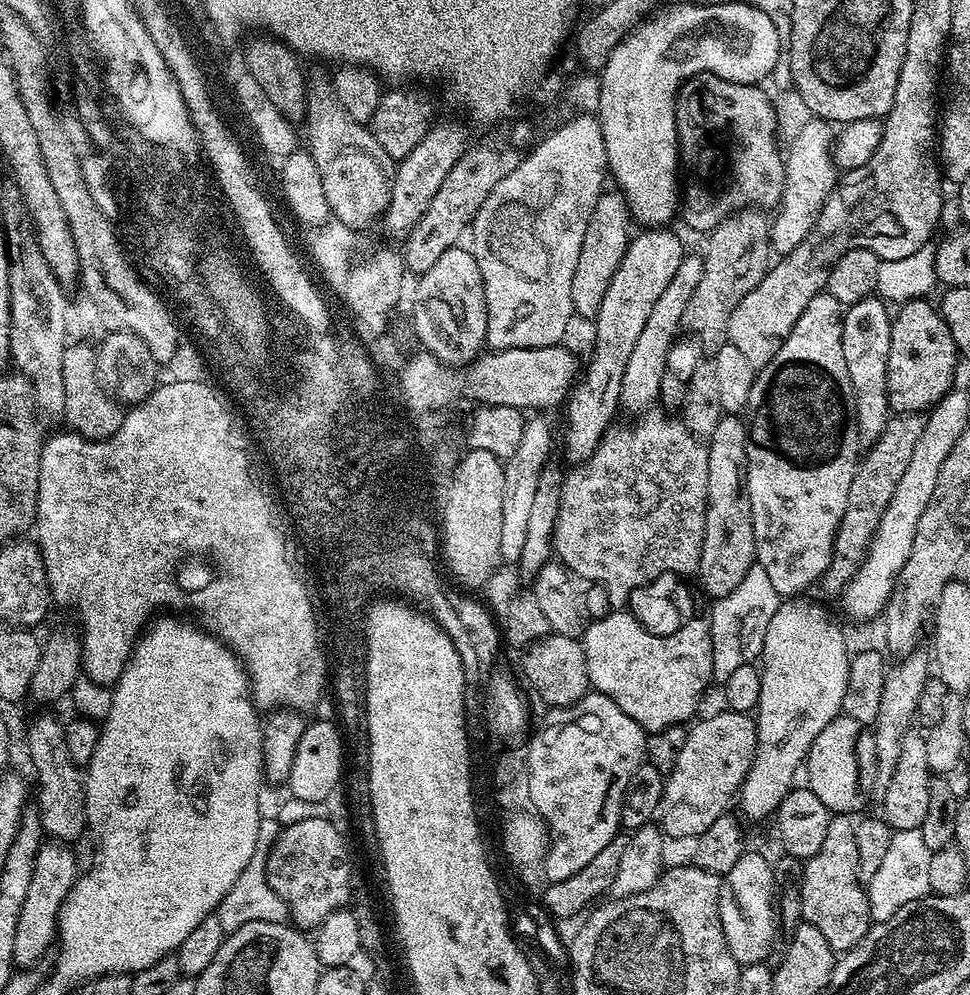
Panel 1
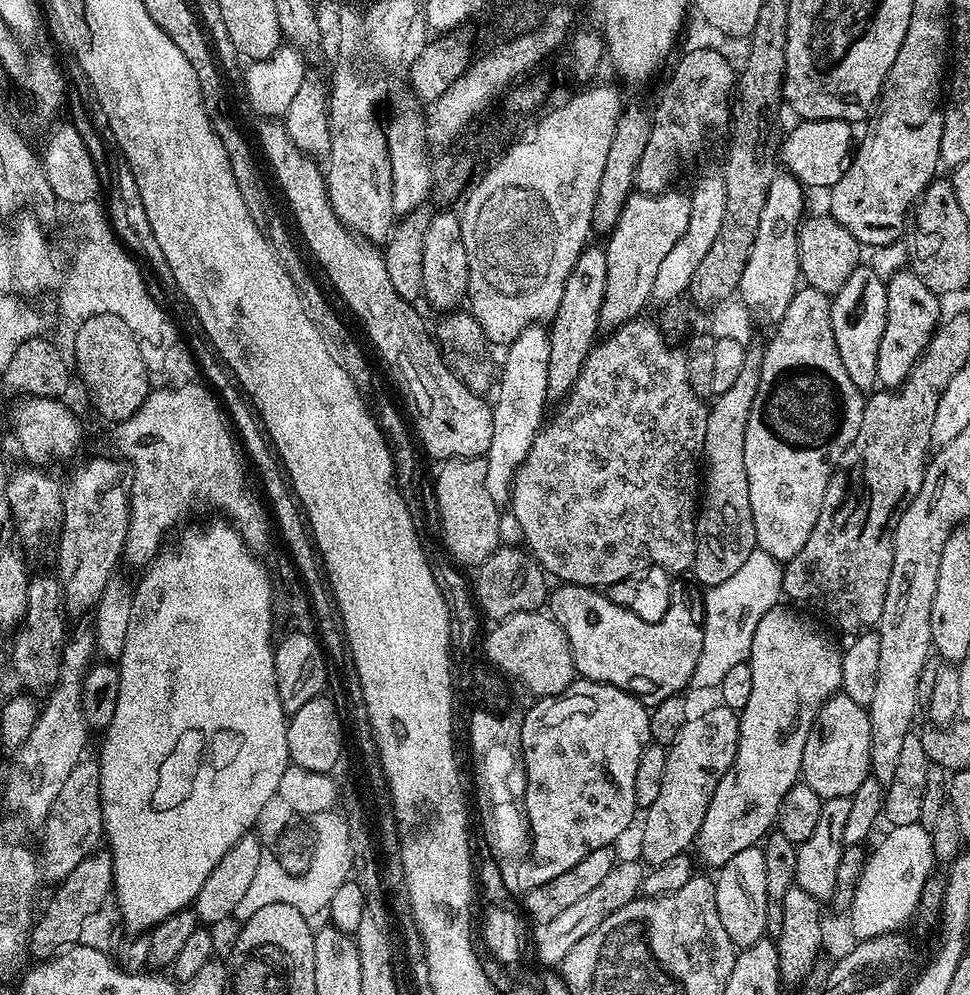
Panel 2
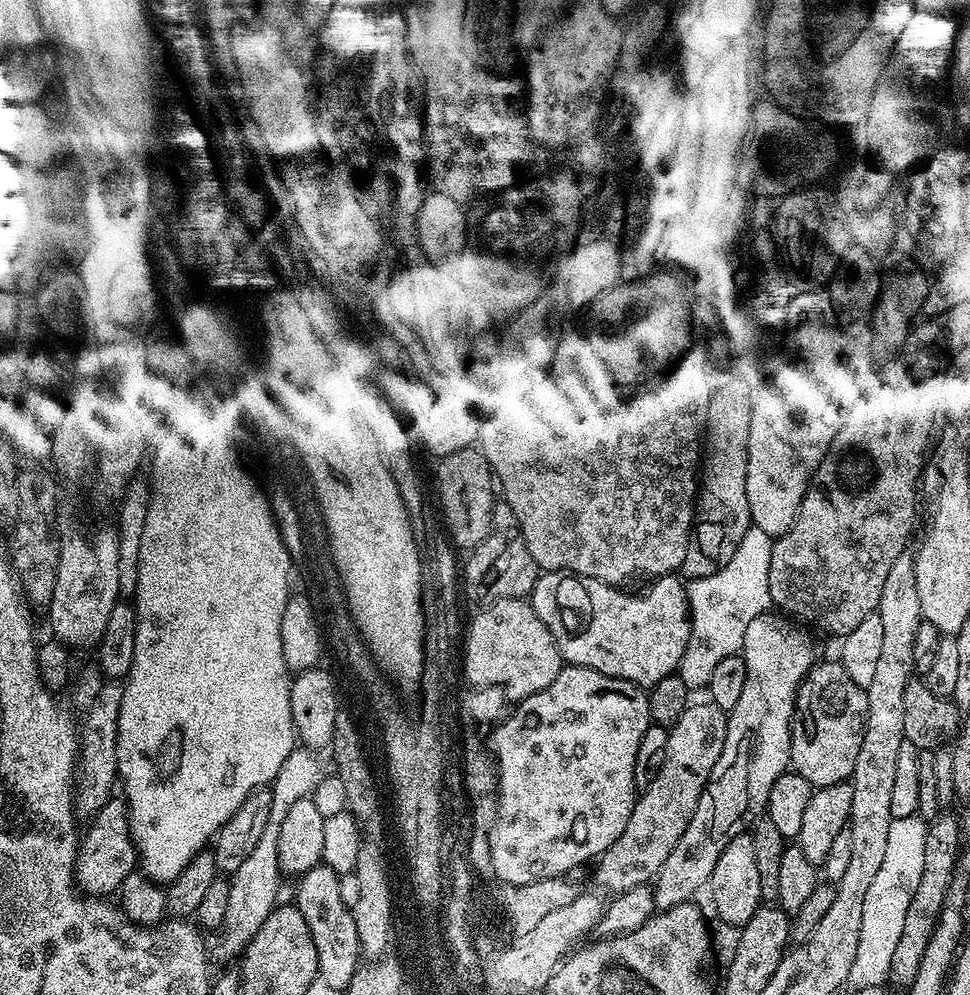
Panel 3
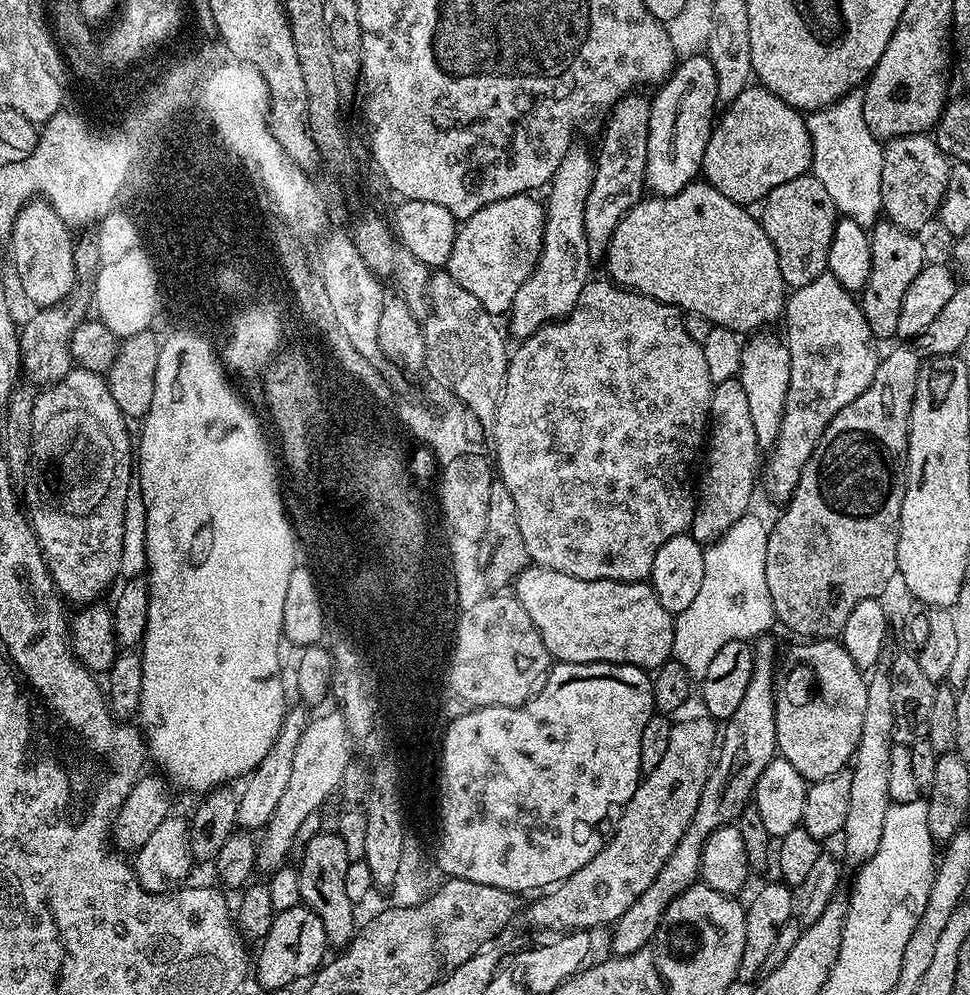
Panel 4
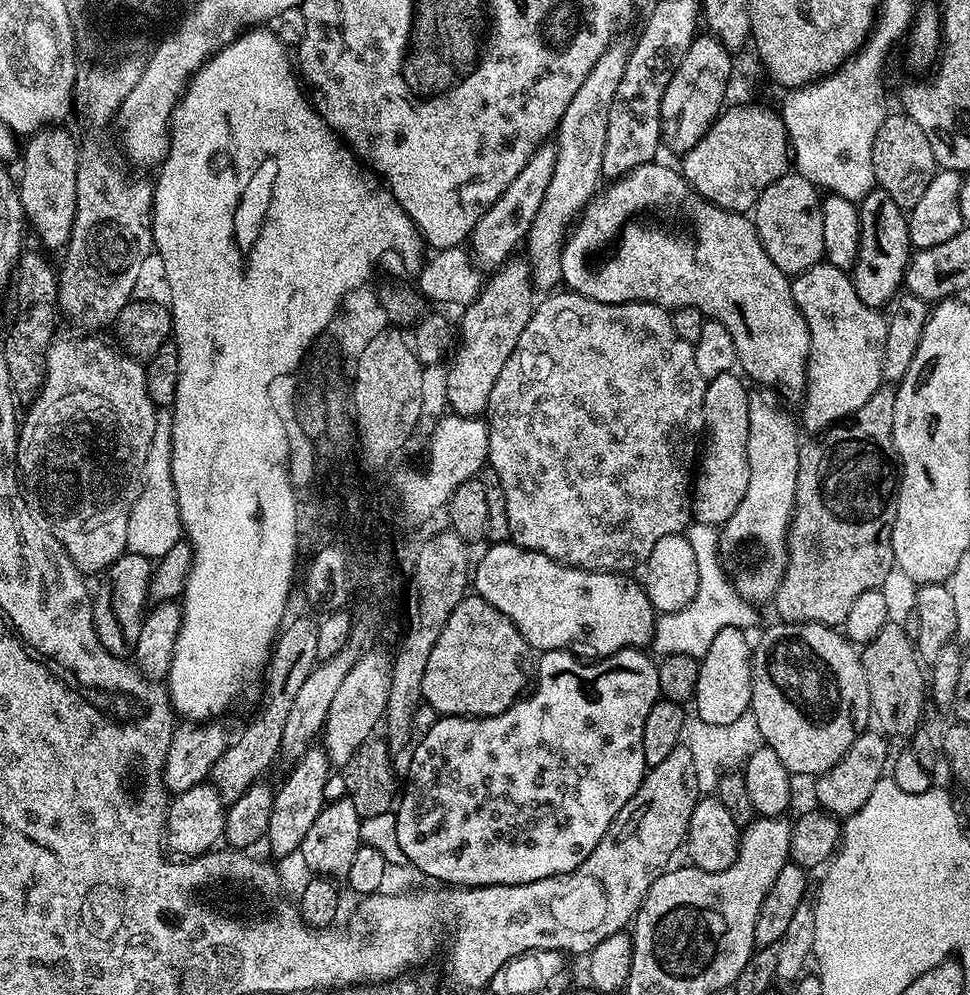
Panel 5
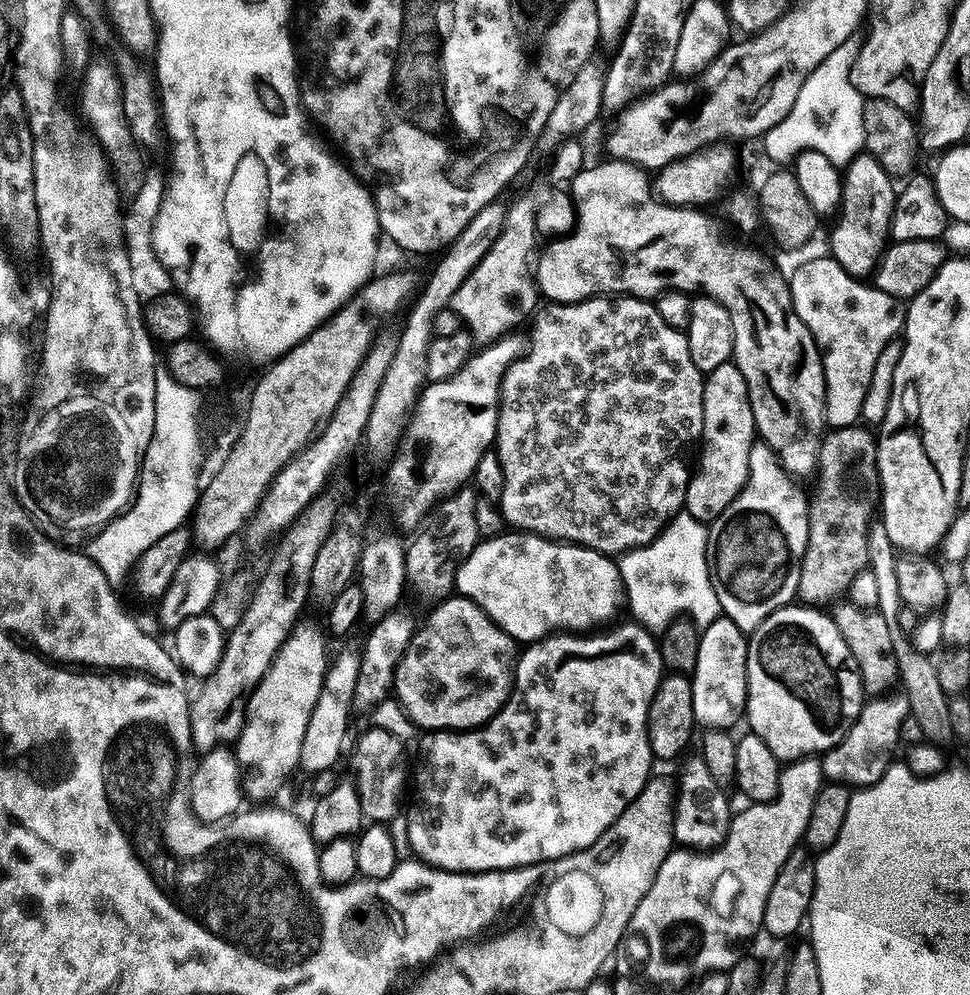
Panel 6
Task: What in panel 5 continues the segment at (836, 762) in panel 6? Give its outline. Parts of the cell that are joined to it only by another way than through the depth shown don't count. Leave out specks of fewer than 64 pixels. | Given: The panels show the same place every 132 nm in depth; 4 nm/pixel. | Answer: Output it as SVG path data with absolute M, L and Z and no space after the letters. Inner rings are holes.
M866 730L858 738L854 738L844 757L834 766L830 766L830 770L815 777L816 800L820 803L817 805L828 815L837 818L847 818L862 810L862 806L866 806L866 798L870 798L874 786L878 786L885 775L886 765L890 760L887 743L889 741L876 730Z

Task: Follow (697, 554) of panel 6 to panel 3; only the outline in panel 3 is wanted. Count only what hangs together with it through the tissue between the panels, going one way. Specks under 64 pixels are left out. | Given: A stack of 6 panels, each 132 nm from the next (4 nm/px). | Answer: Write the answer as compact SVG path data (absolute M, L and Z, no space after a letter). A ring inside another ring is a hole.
M755 526L748 529L746 538L738 542L734 558L726 562L722 570L706 578L692 580L687 585L688 611L692 622L690 642L686 654L682 656L678 674L690 690L707 689L710 674L714 674L722 658L737 655L744 647L746 626L758 618L758 614L769 611L770 598L770 554L773 537L758 530Z

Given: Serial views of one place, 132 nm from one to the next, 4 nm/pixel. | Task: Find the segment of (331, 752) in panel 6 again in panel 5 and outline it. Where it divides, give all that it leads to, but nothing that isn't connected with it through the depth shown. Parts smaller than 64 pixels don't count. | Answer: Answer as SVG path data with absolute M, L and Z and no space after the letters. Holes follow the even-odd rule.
M311 746L302 758L293 763L293 768L284 782L275 789L272 797L270 812L270 826L267 827L265 836L271 852L278 858L290 854L295 855L305 838L307 830L314 824L314 819L325 806L323 796L324 786L332 772L332 766L327 752L318 746Z

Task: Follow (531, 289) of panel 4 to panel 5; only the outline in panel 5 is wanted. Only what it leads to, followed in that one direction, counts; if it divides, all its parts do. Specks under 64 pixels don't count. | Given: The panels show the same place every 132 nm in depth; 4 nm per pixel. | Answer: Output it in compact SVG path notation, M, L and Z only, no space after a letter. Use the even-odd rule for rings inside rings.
M613 40L594 64L594 70L586 74L586 82L578 86L578 94L570 98L566 114L554 133L556 161L550 186L526 237L526 259L532 269L533 289L548 294L562 281L562 252L570 226L575 225L584 208L591 202L602 184L602 150L606 150L606 122L610 122L610 106L614 106L614 94L618 94L618 82L626 74L626 62L630 51L629 41Z

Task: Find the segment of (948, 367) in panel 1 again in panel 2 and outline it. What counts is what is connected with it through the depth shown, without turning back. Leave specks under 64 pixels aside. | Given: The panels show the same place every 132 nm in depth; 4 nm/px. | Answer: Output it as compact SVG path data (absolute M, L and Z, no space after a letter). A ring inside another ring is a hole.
M911 270L894 273L886 283L886 330L882 330L882 342L878 342L876 379L881 389L895 390L908 377L910 370L914 370L930 338L936 333L942 319L942 300Z

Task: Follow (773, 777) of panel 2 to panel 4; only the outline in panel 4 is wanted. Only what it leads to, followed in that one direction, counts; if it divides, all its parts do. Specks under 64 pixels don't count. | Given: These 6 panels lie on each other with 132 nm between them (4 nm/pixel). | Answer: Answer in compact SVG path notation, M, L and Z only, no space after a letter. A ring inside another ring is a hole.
M760 638L755 641L754 670L750 678L750 686L746 686L746 695L742 698L738 710L722 728L722 743L718 748L718 763L709 775L702 798L698 798L698 810L694 810L694 818L690 826L682 834L674 854L666 858L662 870L646 886L646 890L636 902L616 921L612 931L613 957L632 956L636 952L645 951L648 943L654 940L658 929L663 925L664 915L675 896L681 896L687 888L697 883L700 875L700 855L704 843L716 828L722 828L739 821L745 808L749 807L756 791L756 783L766 770L766 766L777 755L776 746L776 694L774 680L772 684L772 644Z

